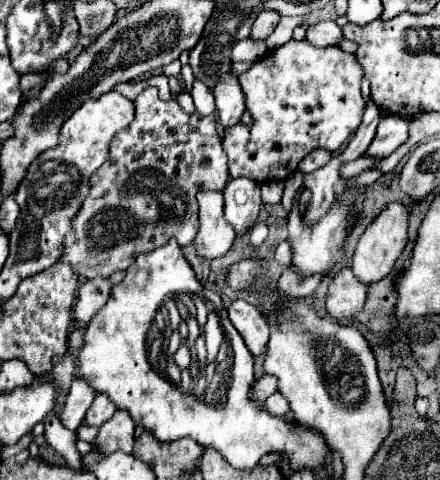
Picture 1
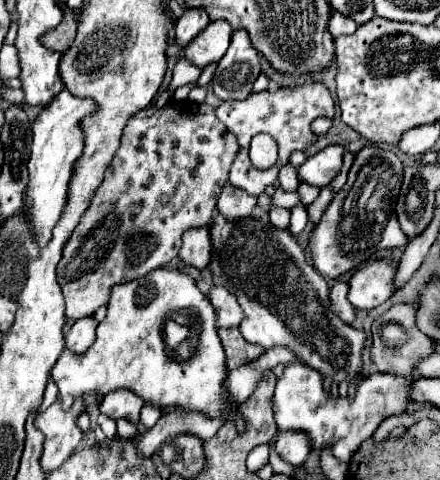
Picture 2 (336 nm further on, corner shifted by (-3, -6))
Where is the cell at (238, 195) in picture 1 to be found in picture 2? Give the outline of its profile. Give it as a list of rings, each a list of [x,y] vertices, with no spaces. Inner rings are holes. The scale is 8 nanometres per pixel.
[[[225,183],[219,201],[217,201],[217,209],[219,213],[227,215],[227,219],[237,219],[243,215],[251,215],[253,209],[257,205],[257,197],[249,195],[247,191],[239,189],[239,187],[231,187],[231,183]]]

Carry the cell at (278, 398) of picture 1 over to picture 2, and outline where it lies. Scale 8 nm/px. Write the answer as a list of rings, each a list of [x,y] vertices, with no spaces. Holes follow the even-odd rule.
[[[299,361],[289,363],[277,381],[273,395],[273,413],[281,431],[303,431],[311,439],[311,447],[319,453],[327,447],[339,461],[349,461],[359,445],[369,439],[383,419],[407,411],[411,379],[387,373],[365,377],[355,391],[355,399],[333,397],[323,387],[323,375]]]

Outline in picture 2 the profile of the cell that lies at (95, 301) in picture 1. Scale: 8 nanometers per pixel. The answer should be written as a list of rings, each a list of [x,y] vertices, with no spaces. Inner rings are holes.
[[[83,317],[75,321],[75,325],[65,335],[67,349],[75,355],[85,353],[95,341],[95,329],[97,329],[97,323],[93,321],[93,317]]]

